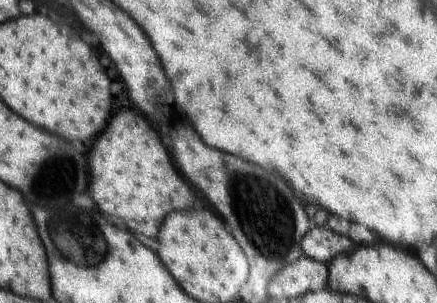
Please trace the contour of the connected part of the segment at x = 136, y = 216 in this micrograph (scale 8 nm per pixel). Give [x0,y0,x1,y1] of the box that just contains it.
[89,110,195,239]

